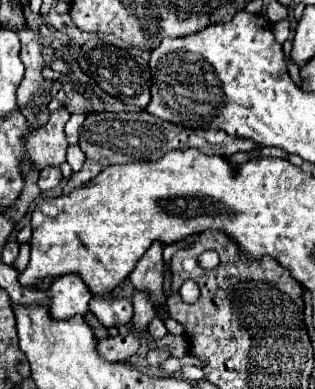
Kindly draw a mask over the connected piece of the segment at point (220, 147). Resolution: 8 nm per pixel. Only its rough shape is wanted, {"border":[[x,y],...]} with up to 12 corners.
{"border":[[146,111],[90,113],[86,161],[70,191],[114,163],[198,149],[230,157],[256,149],[222,131],[170,125]]}

